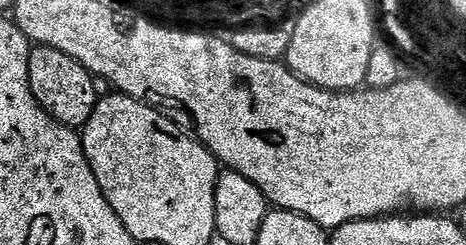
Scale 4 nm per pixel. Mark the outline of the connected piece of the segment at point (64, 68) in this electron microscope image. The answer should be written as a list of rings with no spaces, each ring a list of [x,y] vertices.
[[[34,45],[28,59],[28,79],[32,95],[48,116],[54,117],[62,125],[75,131],[81,130],[88,123],[92,111],[98,105],[100,92],[94,84],[96,78],[80,62],[72,59],[64,51],[56,51],[47,45]]]

